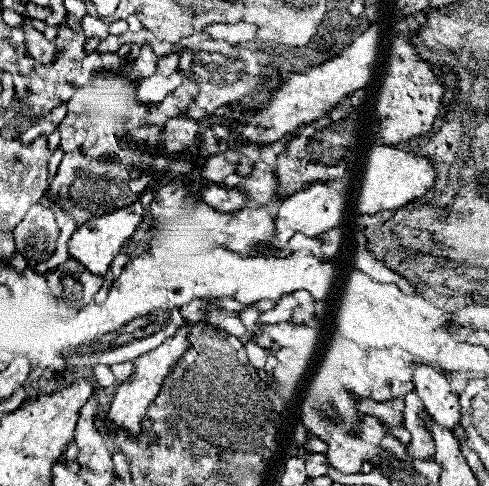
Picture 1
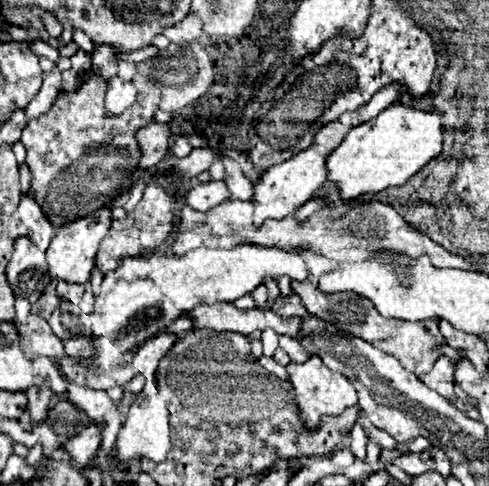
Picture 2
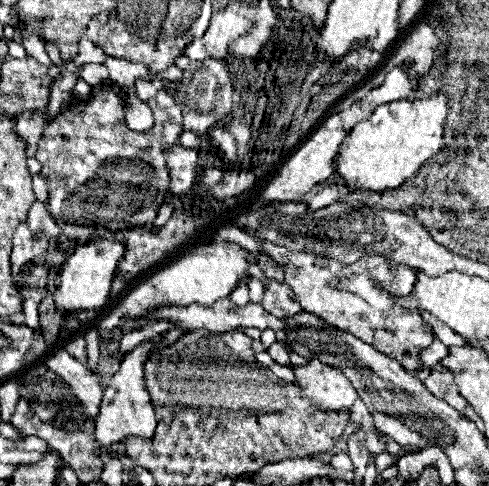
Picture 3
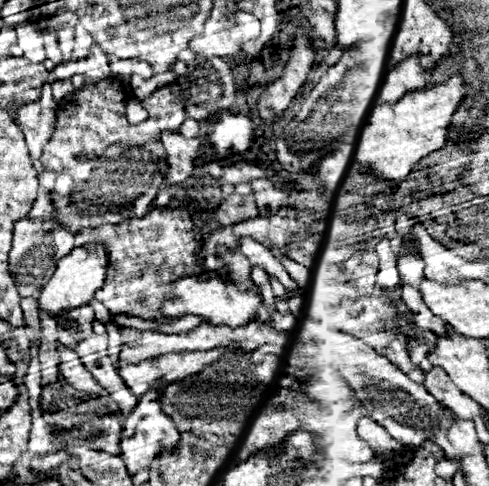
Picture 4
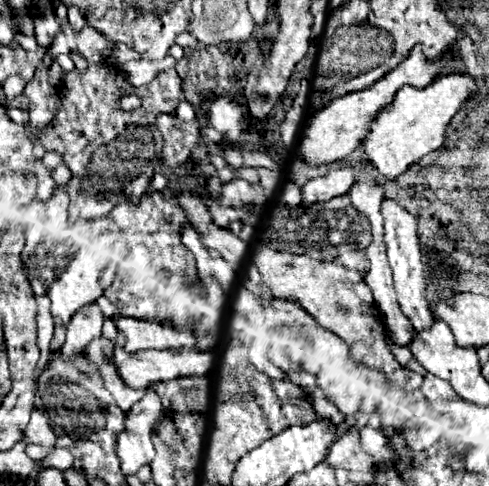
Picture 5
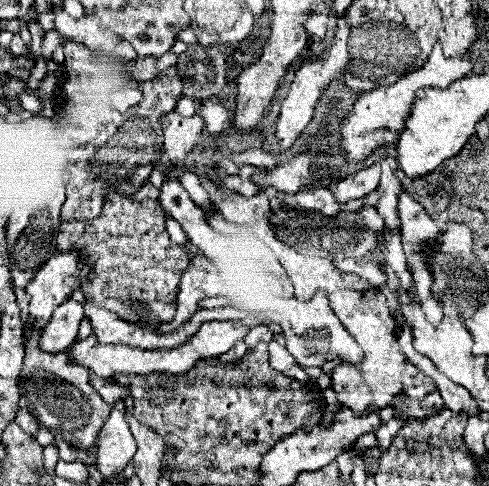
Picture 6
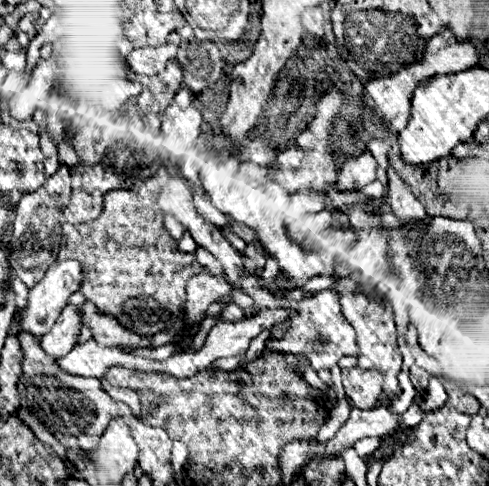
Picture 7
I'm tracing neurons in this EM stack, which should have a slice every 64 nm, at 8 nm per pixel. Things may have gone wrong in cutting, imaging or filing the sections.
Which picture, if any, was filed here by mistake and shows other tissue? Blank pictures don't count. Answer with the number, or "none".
none

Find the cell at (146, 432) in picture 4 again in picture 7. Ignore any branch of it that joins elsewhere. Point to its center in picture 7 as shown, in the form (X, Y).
(118, 454)

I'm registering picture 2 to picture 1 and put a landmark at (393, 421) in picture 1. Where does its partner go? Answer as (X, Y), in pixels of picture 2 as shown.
(439, 388)

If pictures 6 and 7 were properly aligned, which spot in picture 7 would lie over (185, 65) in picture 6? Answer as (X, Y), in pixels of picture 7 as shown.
(180, 62)

